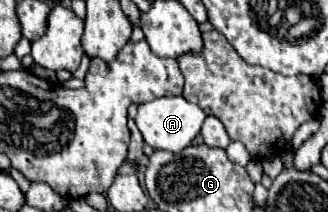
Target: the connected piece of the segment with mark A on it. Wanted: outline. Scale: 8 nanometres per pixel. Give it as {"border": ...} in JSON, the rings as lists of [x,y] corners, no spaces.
{"border":[[[176,95],[176,97],[158,97],[158,99],[152,99],[150,103],[142,103],[138,107],[136,125],[138,125],[144,141],[152,149],[164,149],[164,151],[180,153],[200,133],[204,119],[206,119],[206,113],[198,105],[186,101],[182,95]]]}

